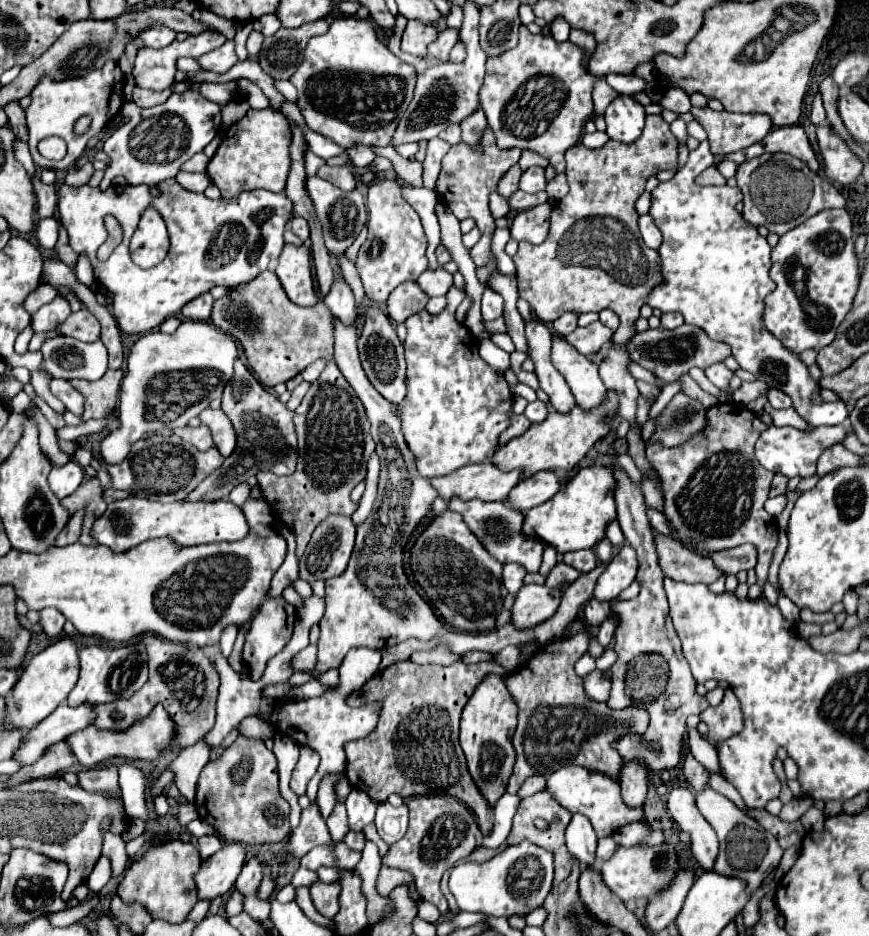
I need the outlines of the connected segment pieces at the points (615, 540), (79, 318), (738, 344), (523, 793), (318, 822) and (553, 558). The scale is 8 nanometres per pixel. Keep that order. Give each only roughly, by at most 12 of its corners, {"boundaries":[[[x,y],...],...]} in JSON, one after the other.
{"boundaries":[[[617,520],[609,522],[605,536],[613,546],[625,544],[625,536],[621,532]],[[87,308],[55,330],[81,342],[99,340],[101,326]],[[709,142],[653,190],[663,286],[679,312],[793,398],[811,428],[843,402],[761,328],[771,246],[735,186],[697,186]],[[531,776],[521,790],[519,798],[533,796],[545,788],[543,776]],[[313,802],[291,832],[285,854],[301,858],[329,846],[325,820]],[[551,546],[545,548],[541,574],[549,570],[557,564],[557,552]]]}

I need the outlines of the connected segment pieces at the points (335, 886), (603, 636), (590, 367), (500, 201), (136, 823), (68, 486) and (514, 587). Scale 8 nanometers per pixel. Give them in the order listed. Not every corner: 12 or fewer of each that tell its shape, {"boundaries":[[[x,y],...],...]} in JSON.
{"boundaries":[[[315,882],[313,904],[319,914],[333,918],[339,912],[339,882]],[[611,614],[601,624],[597,640],[607,646],[617,630],[617,616]],[[553,334],[551,362],[583,410],[605,404],[597,364]],[[497,194],[489,196],[493,218],[507,216],[509,202]],[[138,818],[131,819],[122,835],[129,842],[145,831],[145,824]],[[77,462],[53,466],[49,486],[61,500],[79,488],[85,476]],[[509,562],[503,566],[503,584],[509,594],[523,586],[525,568]]]}

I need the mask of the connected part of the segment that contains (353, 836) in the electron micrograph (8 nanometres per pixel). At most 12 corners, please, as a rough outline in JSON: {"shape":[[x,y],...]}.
{"shape":[[349,832],[343,842],[357,852],[365,848],[363,832]]}

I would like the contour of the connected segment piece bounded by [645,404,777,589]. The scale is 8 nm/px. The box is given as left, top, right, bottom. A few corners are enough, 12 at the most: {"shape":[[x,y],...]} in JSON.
{"shape":[[737,404],[645,454],[665,516],[699,550],[757,548],[763,589],[777,546],[767,428]]}

